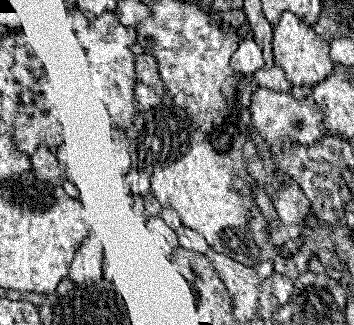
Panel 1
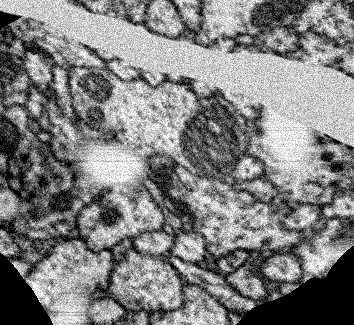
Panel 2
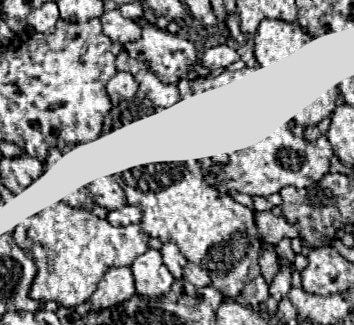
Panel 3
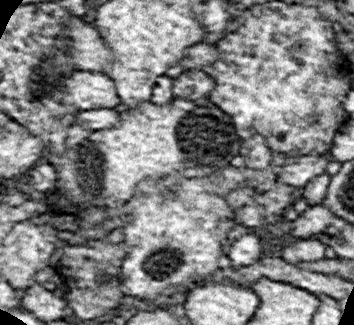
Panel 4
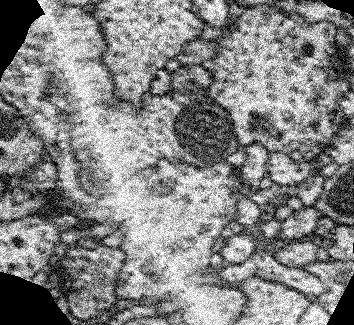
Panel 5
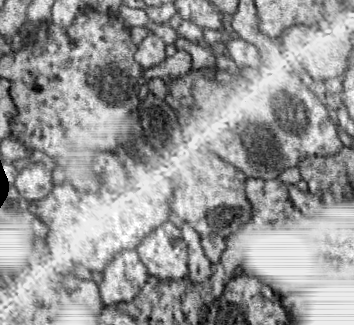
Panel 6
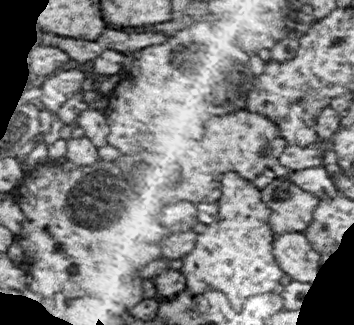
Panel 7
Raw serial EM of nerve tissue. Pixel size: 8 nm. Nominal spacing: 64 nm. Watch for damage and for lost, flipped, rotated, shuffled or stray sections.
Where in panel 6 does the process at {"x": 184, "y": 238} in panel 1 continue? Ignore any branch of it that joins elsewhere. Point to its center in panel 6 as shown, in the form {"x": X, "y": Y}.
{"x": 215, "y": 245}

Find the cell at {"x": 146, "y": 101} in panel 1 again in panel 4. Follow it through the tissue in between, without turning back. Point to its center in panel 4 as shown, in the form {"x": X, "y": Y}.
{"x": 255, "y": 154}

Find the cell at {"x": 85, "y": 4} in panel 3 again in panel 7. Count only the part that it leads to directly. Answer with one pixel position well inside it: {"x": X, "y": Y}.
{"x": 4, "y": 176}

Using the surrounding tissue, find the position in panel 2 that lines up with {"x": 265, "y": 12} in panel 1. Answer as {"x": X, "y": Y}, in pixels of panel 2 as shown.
{"x": 200, "y": 289}

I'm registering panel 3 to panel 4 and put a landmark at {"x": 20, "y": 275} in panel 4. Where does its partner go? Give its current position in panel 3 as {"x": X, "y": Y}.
{"x": 351, "y": 269}

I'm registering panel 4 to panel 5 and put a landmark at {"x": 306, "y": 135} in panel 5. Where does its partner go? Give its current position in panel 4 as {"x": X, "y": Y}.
{"x": 309, "y": 134}

